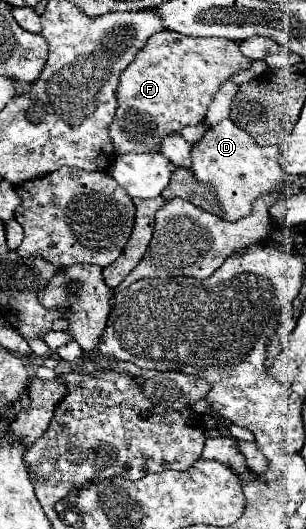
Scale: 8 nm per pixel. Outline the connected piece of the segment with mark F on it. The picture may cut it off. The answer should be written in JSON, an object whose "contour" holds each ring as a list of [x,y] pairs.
{"contour":[[[170,30],[150,36],[136,60],[120,74],[118,108],[110,124],[114,152],[118,156],[130,152],[150,154],[160,150],[160,142],[168,134],[204,122],[220,84],[250,64],[250,58],[242,58],[238,44],[226,38],[190,38]]]}

